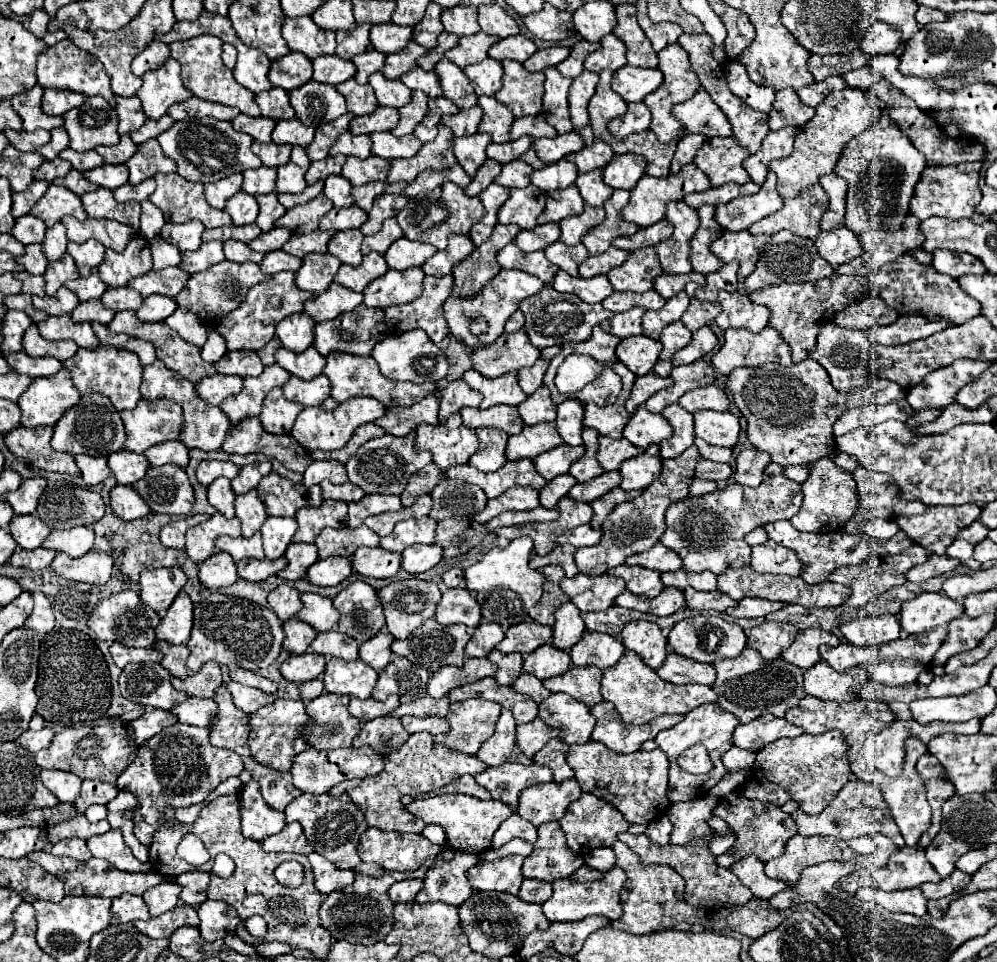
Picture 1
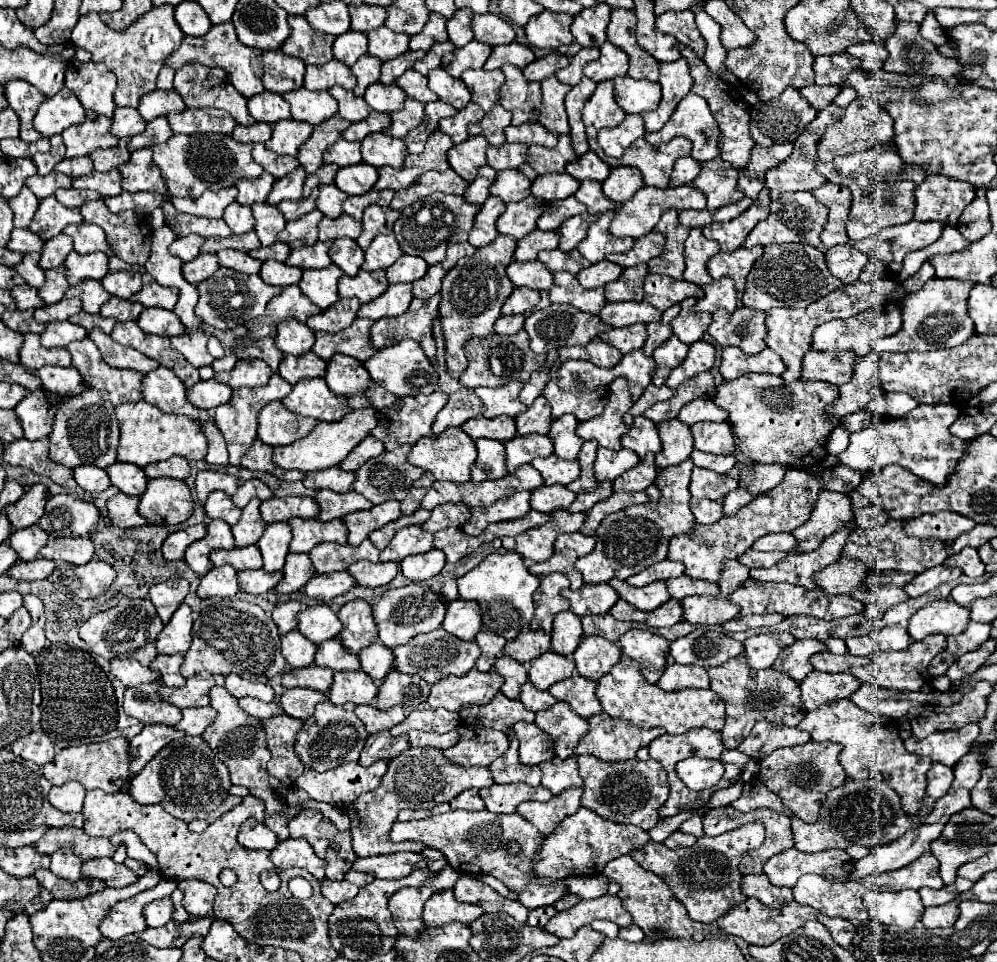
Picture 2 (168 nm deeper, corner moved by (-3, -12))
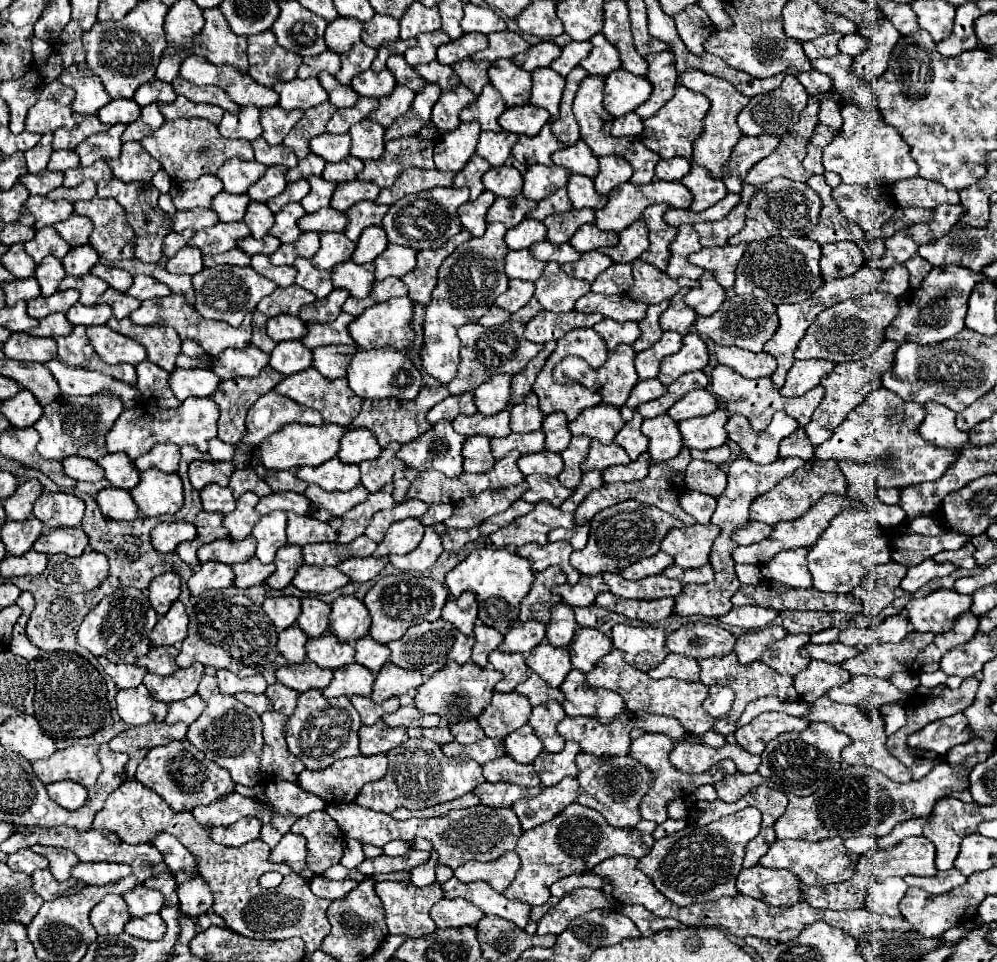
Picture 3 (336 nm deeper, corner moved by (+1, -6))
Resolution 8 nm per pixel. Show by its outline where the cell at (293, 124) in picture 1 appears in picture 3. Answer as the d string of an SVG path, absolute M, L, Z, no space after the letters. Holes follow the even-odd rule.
M279 105L273 107L265 107L261 109L261 127L263 127L263 139L269 145L279 145L283 143L285 135L289 133L289 129L297 123L297 119L301 119L303 111L285 111Z

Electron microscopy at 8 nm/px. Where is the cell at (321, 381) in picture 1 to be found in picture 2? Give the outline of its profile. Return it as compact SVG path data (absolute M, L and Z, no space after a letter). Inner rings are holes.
M323 379L299 381L281 403L293 413L309 415L317 421L337 421L351 411L347 409L347 399L333 395Z

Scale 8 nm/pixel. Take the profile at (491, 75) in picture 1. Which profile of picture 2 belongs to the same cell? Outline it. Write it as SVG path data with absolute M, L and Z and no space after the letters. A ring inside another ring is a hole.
M467 69L463 71L461 79L465 81L467 89L471 91L473 103L477 103L483 111L489 111L493 105L499 103L499 89L505 83L501 69L495 69L495 71Z

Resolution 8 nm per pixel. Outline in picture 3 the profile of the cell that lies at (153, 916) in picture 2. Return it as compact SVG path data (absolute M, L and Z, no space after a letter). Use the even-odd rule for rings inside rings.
M137 885L133 891L127 891L123 899L133 917L145 917L151 913L159 913L163 907L163 895L155 889L147 889L145 885Z

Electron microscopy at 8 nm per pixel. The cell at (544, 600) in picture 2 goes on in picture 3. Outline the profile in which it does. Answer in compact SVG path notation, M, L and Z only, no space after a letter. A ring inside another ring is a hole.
M549 567L541 573L535 573L535 581L531 585L531 591L525 595L521 603L521 621L539 621L539 623L549 623L551 617L551 607L561 603L561 597L551 591L553 585L565 583L567 577L559 567Z

